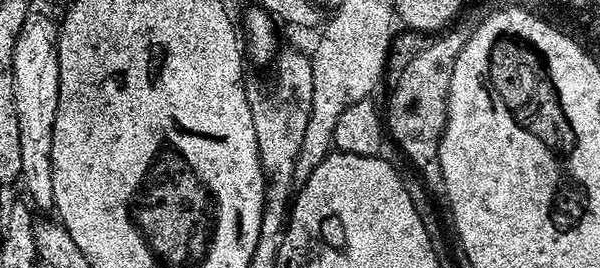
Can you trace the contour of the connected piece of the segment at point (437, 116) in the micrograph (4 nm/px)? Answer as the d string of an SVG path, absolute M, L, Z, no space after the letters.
M460 21L434 36L437 37L434 41L429 38L432 36L421 31L398 32L389 47L387 62L387 81L393 84L393 90L389 93L389 106L383 109L383 121L387 126L388 136L417 168L417 173L421 176L422 183L429 188L430 195L439 199L445 197L445 180L439 167L439 143L449 118L449 102L445 98L449 71L463 51L471 32L471 25Z

